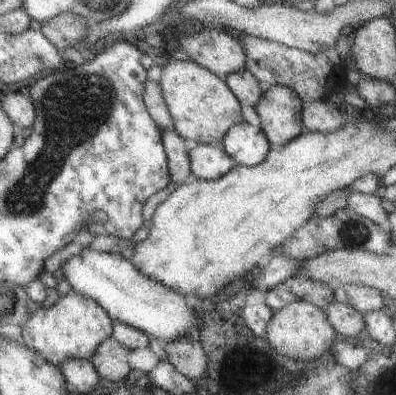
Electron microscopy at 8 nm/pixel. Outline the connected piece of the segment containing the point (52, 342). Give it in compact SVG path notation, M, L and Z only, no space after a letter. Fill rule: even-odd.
M71 289L49 308L38 308L28 313L21 325L21 342L35 350L46 362L58 366L69 358L89 360L96 347L111 336L111 328L111 318L94 300Z

